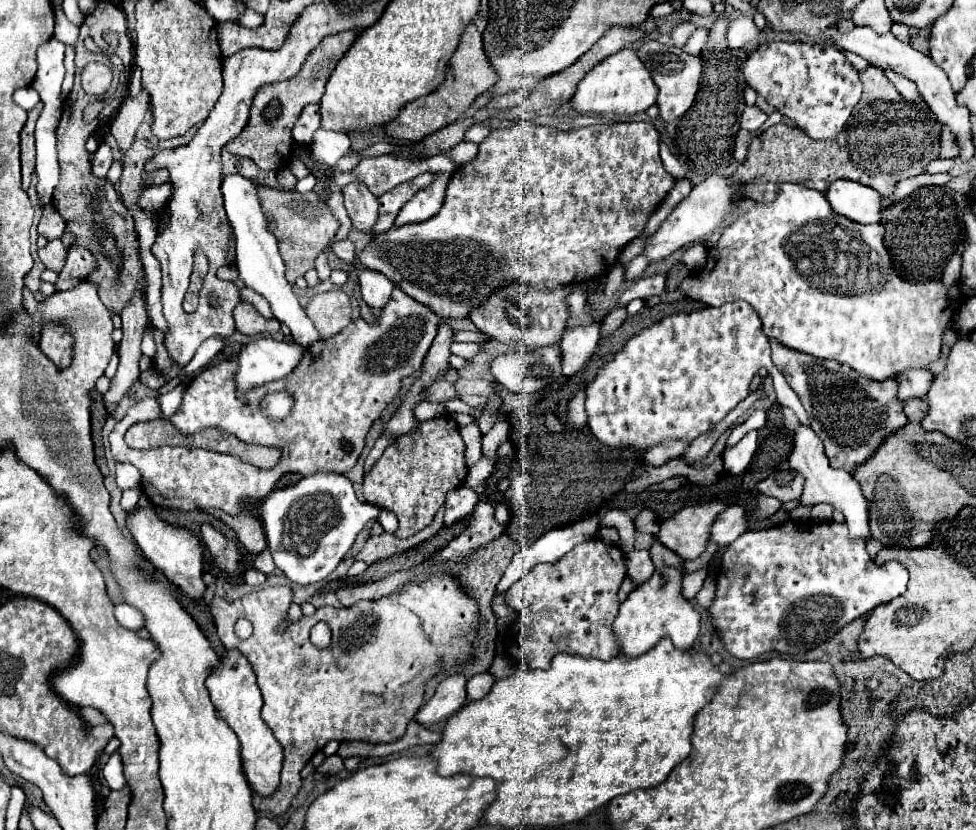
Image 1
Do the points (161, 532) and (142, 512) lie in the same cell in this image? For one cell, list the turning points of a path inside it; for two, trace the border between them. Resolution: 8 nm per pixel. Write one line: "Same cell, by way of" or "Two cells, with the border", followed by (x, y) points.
Same cell, by way of (146, 528)

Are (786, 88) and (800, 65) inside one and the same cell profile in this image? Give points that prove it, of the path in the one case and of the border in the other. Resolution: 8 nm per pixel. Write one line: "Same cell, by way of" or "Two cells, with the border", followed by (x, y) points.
Same cell, by way of (786, 75)

